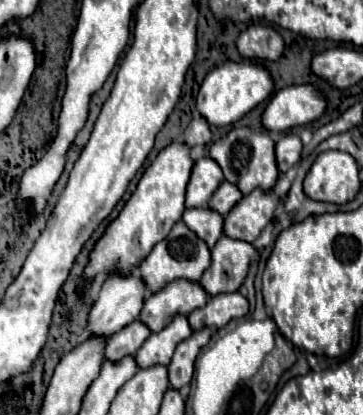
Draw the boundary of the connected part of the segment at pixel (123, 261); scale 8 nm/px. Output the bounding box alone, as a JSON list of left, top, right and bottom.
[85,142,191,280]

